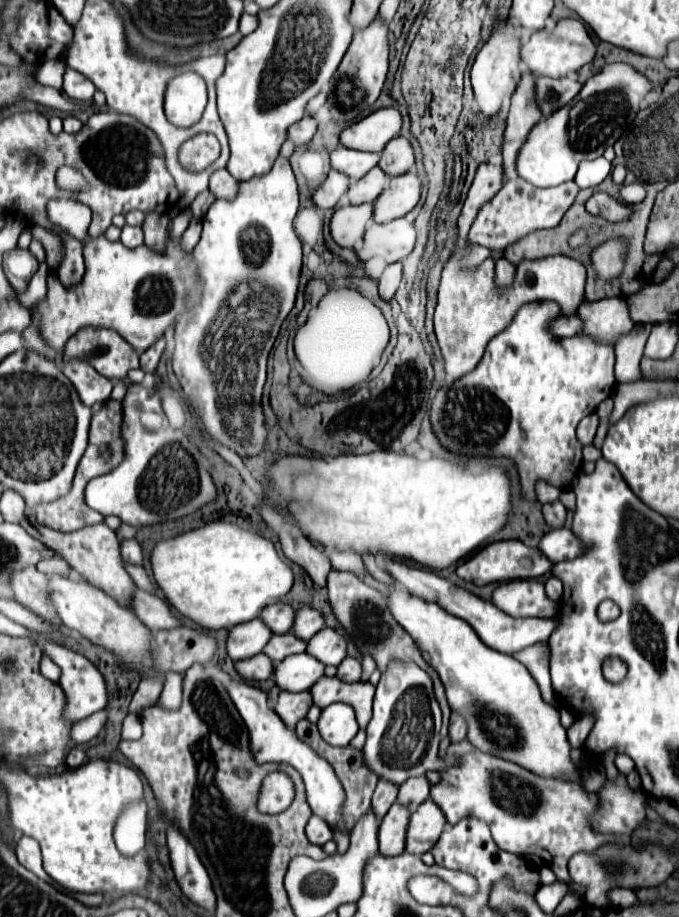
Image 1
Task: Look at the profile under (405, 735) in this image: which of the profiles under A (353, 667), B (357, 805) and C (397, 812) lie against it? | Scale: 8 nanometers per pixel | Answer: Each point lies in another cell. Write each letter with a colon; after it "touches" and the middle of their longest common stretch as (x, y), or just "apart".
A: apart
B: touches (367, 765)
C: apart

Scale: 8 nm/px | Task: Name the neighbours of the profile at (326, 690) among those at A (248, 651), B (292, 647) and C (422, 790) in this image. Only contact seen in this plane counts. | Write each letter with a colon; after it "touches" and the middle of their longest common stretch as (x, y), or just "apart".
A: apart
B: apart
C: apart

